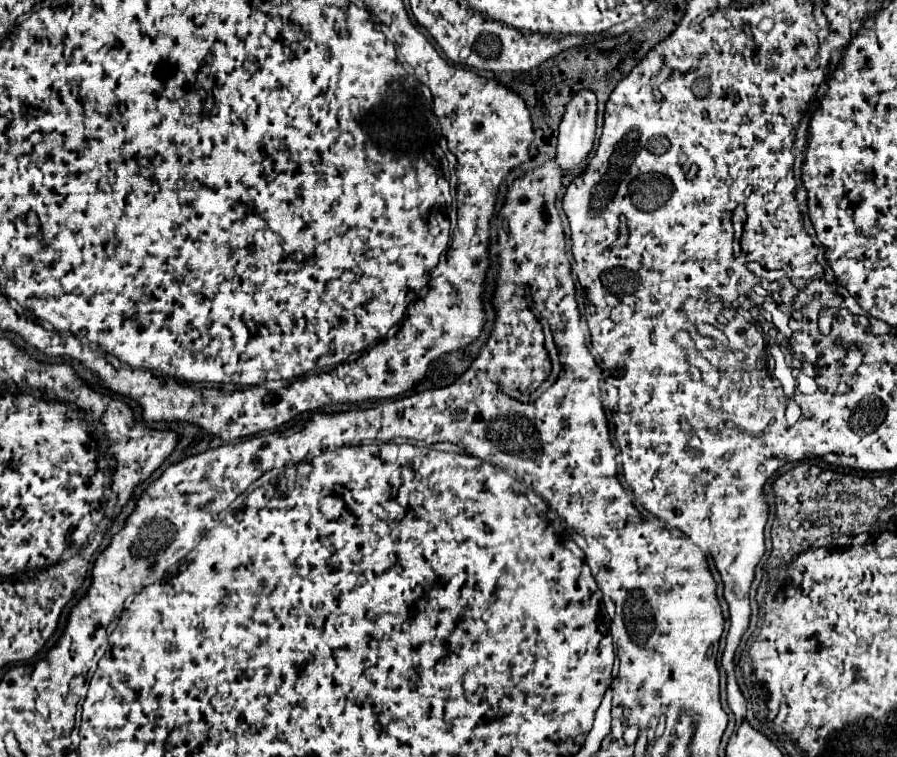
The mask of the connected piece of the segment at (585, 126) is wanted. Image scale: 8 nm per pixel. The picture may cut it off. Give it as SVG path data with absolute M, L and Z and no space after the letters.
M579 91L567 103L567 111L563 115L559 127L559 143L557 143L557 165L563 175L583 163L595 141L595 115L597 115L597 97L593 91Z

